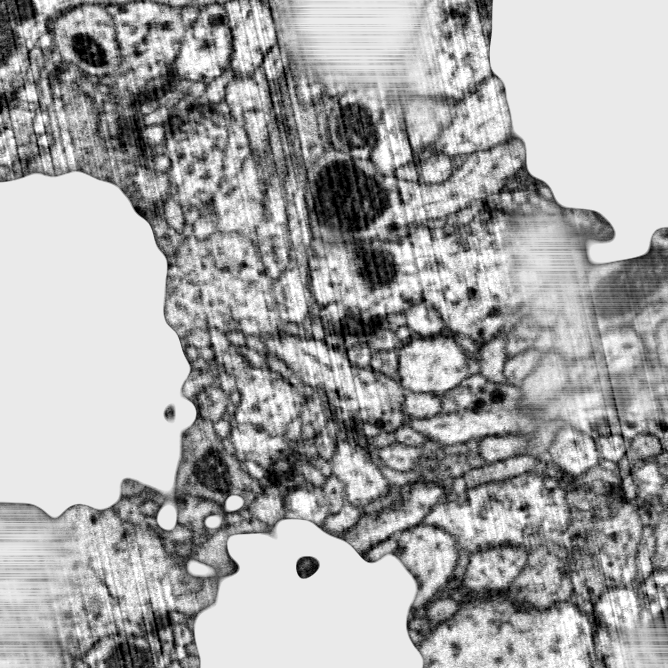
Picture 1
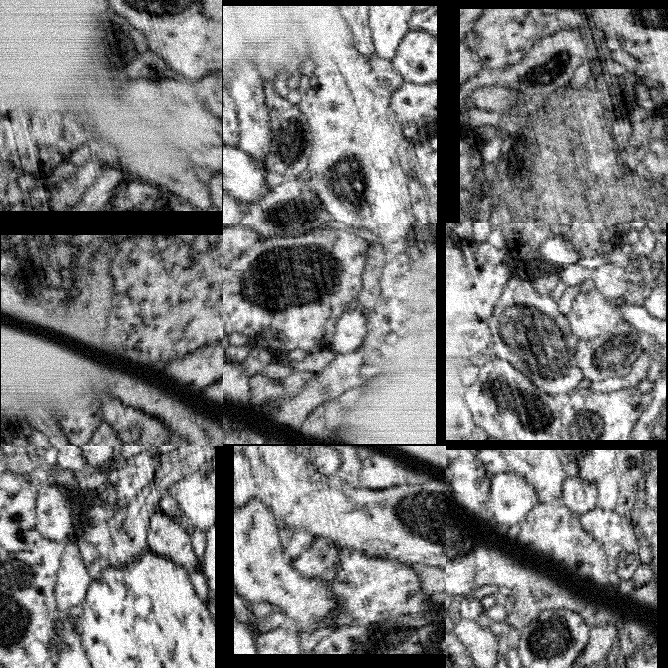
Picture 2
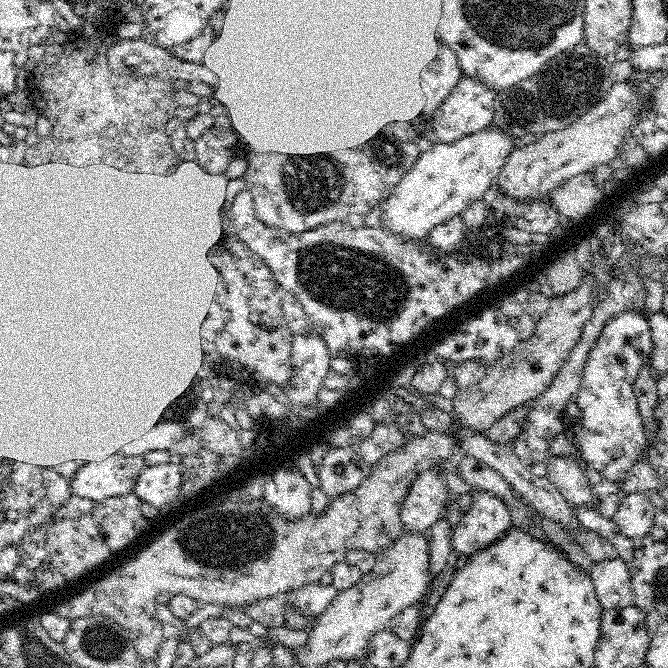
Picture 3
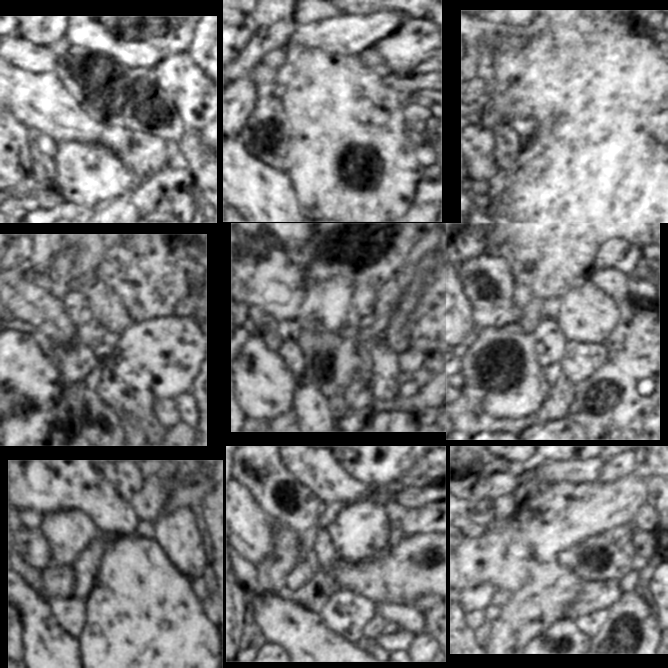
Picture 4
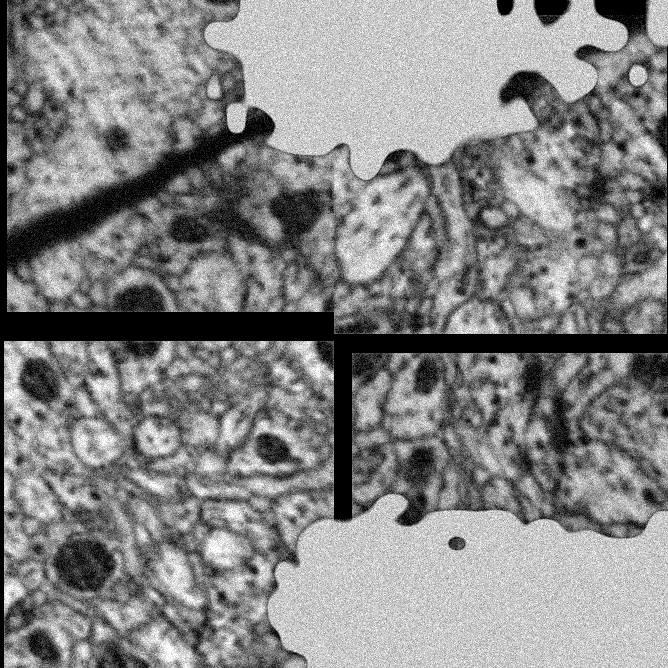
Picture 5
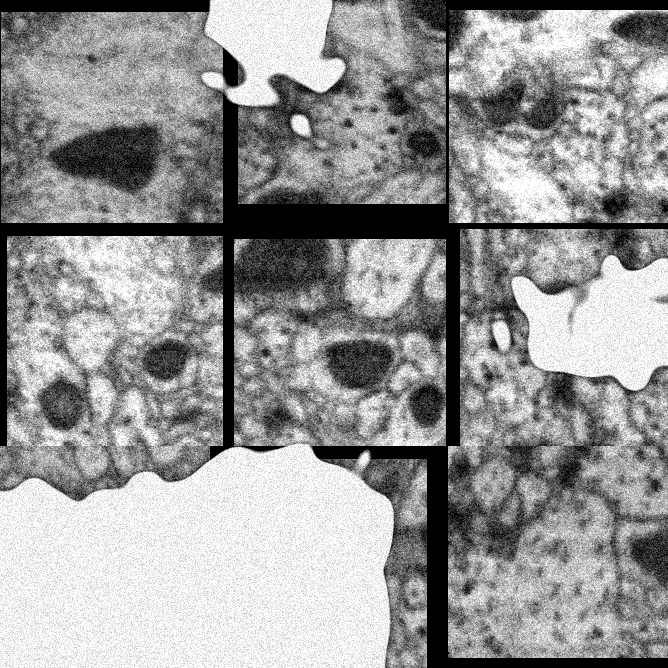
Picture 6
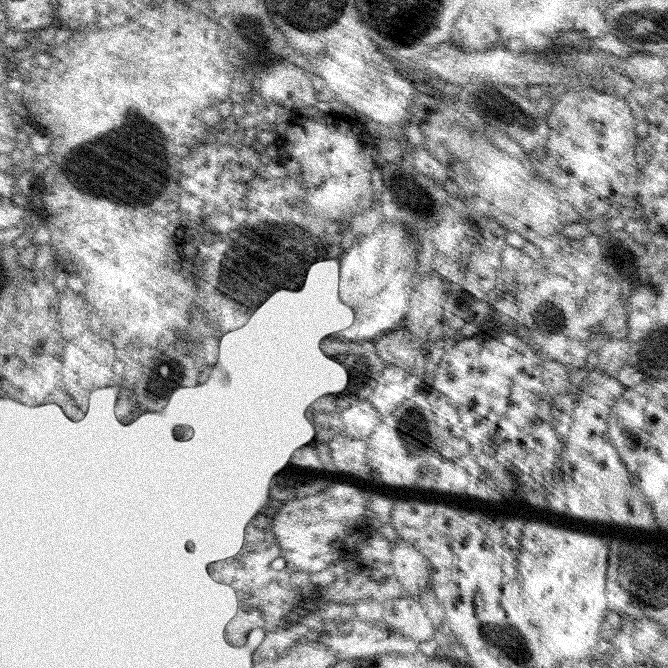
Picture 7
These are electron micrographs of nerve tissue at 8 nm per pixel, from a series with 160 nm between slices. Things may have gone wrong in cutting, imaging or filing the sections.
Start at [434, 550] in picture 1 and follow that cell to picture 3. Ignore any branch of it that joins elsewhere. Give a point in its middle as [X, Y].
[344, 633]

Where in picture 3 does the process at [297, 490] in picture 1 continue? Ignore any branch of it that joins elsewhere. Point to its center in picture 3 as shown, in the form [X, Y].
[290, 495]

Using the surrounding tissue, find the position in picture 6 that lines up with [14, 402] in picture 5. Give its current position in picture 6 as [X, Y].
[36, 430]

